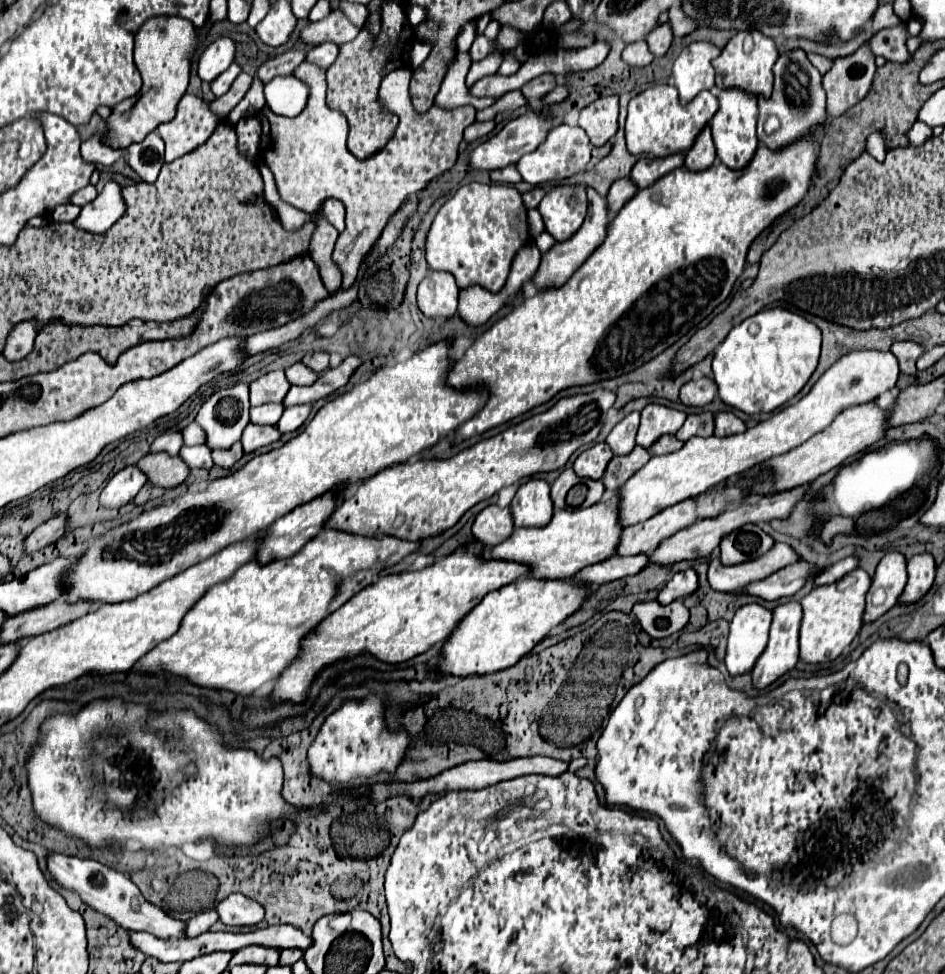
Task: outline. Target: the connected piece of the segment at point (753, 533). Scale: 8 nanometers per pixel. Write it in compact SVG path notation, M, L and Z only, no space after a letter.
M745 525L743 529L723 537L719 549L721 549L721 561L725 565L737 565L745 561L753 561L767 553L773 547L773 537L767 535L757 525Z

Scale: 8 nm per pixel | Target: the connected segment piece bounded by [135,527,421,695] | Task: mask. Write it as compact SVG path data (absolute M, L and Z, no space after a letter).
M327 527L293 557L271 561L271 565L257 565L257 561L249 561L229 581L211 587L189 609L179 631L143 655L135 663L135 669L149 673L163 669L173 675L187 677L191 683L201 687L229 689L239 695L251 695L263 683L279 677L299 657L303 639L313 633L325 617L337 611L353 593L367 587L379 571L399 563L403 557L417 551L419 545L421 541L401 541L393 535L365 537Z

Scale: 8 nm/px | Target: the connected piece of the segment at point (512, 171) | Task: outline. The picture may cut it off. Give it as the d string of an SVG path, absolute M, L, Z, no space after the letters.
M507 165L505 169L491 171L491 179L495 183L509 183L509 185L513 185L513 183L521 181L521 175L517 173L517 165Z

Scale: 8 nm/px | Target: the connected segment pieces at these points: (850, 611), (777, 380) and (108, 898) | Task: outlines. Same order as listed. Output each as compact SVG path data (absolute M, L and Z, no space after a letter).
M855 569L835 583L815 585L813 591L801 599L803 621L801 621L799 645L803 661L823 663L841 655L841 651L855 639L855 635L863 625L865 595L869 587L871 587L871 577L863 569Z
M783 307L761 309L753 317L735 325L729 335L713 351L713 379L719 387L719 397L723 403L743 411L743 413L771 413L783 403L791 401L813 375L821 349L821 331L815 323L799 313Z
M49 853L47 855L47 869L49 869L51 877L61 887L77 893L85 905L89 905L91 909L95 909L101 915L111 917L123 929L147 931L147 933L161 937L161 939L187 937L187 933L185 933L187 923L171 917L161 907L145 901L145 897L141 895L137 885L129 879L129 875L123 875L123 873L119 873L95 859L79 859L79 857L71 857L71 855L63 855L63 853Z

